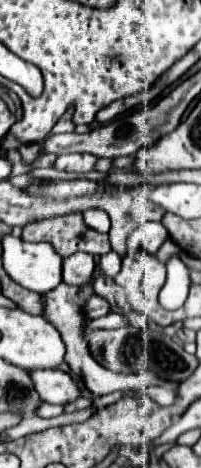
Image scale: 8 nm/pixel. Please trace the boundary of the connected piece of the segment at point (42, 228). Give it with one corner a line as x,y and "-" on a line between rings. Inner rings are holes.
70,213
60,219
46,219
30,223
22,229
24,241
46,241
50,243
60,257
84,251
90,255
104,255
110,251
108,235
98,233
84,225
82,213

